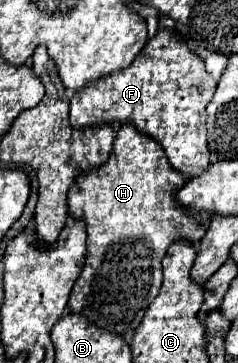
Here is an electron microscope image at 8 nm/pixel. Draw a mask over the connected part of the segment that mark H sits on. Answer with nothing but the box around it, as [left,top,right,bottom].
[68,124,210,336]

